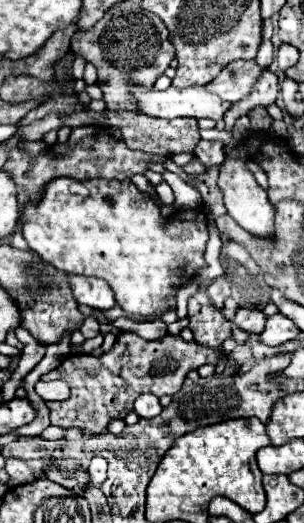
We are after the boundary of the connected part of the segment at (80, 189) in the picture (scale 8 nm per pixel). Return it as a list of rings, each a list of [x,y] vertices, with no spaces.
[[[56,178],[46,184],[40,202],[26,202],[20,228],[28,246],[54,268],[68,274],[96,276],[110,284],[118,306],[132,316],[162,314],[176,306],[176,290],[184,286],[202,266],[208,242],[208,222],[202,210],[182,210],[182,216],[164,220],[148,194],[142,194],[130,180],[84,180]]]

